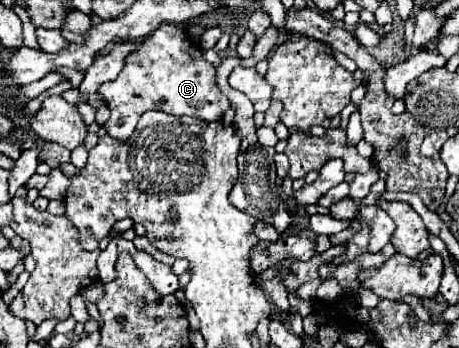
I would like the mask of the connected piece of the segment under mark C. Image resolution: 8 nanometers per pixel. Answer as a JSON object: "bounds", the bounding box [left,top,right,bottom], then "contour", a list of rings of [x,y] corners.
{"bounds":[97,25,231,141],"contour":[[[159,25],[151,37],[141,41],[137,53],[129,57],[119,77],[99,87],[97,93],[105,97],[111,111],[111,117],[103,125],[107,135],[127,141],[139,117],[149,109],[177,117],[189,115],[203,121],[217,121],[231,107],[229,99],[217,87],[215,67],[203,57],[199,45],[193,39],[187,39],[187,35],[187,29],[181,25]]]}

